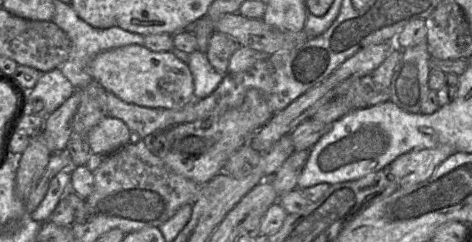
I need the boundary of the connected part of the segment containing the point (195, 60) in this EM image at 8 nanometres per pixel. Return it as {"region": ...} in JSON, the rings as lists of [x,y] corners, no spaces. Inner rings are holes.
{"region":[[[190,53],[187,65],[193,76],[195,99],[210,96],[224,79],[225,75],[216,72],[211,66],[206,53]]]}

